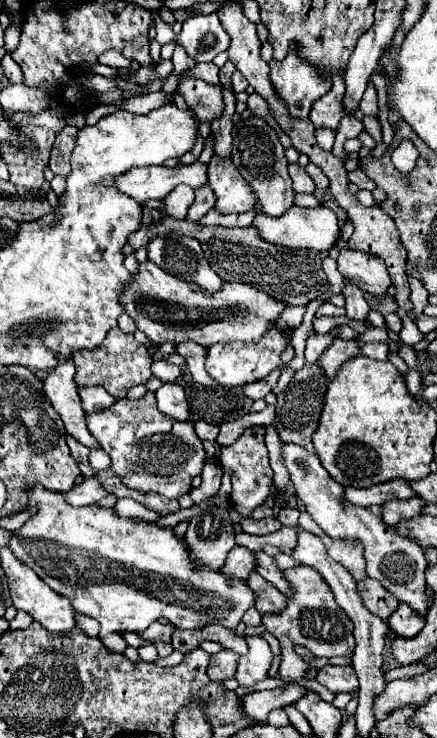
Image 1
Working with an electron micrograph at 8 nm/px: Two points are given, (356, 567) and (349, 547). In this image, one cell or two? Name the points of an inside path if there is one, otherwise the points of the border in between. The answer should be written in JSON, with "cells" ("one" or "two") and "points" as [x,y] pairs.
{"cells":"one","points":[[349,559]]}

